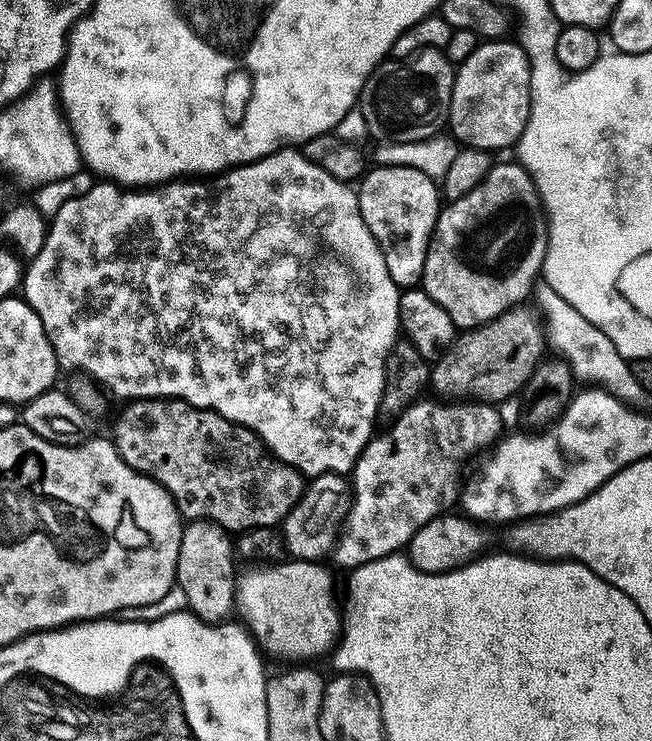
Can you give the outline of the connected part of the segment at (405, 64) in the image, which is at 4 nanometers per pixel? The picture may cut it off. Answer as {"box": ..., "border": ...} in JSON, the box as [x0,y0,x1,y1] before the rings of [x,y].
{"box":[358,48,456,144],"border":[[[423,48],[404,60],[385,58],[360,91],[358,109],[366,120],[369,137],[393,144],[437,135],[448,118],[455,76],[456,68],[439,48]]]}

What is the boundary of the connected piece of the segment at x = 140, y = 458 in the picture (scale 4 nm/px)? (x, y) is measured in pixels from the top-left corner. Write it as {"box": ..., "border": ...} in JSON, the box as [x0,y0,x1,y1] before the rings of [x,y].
{"box":[114,398,306,534],"border":[[[149,398],[147,400],[134,400],[125,403],[125,408],[121,410],[120,417],[116,420],[116,436],[114,443],[118,454],[125,460],[131,468],[154,478],[164,487],[174,499],[180,511],[181,517],[185,521],[190,520],[213,520],[216,524],[222,525],[230,534],[241,534],[251,531],[253,528],[276,528],[283,525],[284,520],[290,514],[290,510],[300,501],[306,487],[306,477],[303,472],[298,471],[294,466],[282,460],[276,459],[268,451],[263,440],[256,433],[251,432],[246,426],[230,422],[222,418],[222,414],[212,411],[210,408],[195,408],[192,404],[187,404],[184,400],[174,400],[171,398]]]}

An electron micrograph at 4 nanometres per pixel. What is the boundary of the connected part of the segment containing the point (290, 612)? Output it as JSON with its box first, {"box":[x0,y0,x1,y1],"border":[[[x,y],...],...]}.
{"box":[234,558,342,662],"border":[[[288,558],[288,559],[285,559],[285,561],[286,561],[285,564],[274,564],[278,562],[264,562],[264,565],[262,565],[261,568],[252,568],[249,570],[249,572],[241,571],[236,581],[236,596],[234,599],[234,608],[237,613],[240,611],[241,617],[239,617],[239,619],[242,621],[244,628],[246,628],[248,632],[250,633],[252,639],[256,641],[261,653],[263,653],[265,657],[273,656],[273,658],[276,660],[292,660],[288,662],[312,662],[312,659],[314,659],[315,656],[320,656],[323,654],[323,652],[325,652],[325,654],[328,654],[333,651],[334,645],[337,643],[338,637],[342,631],[342,612],[341,612],[341,609],[338,607],[338,602],[336,606],[336,588],[334,585],[332,585],[331,574],[328,573],[327,570],[323,568],[325,566],[323,563],[313,562],[310,560],[297,560],[295,558]]]}

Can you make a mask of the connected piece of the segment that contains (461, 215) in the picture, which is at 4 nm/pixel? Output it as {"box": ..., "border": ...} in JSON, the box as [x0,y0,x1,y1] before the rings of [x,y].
{"box":[422,162,548,330],"border":[[[512,162],[512,164],[493,163],[491,170],[486,174],[486,178],[482,178],[482,182],[478,182],[478,186],[474,186],[474,190],[470,190],[470,194],[445,203],[441,207],[440,216],[436,219],[436,228],[432,231],[432,237],[426,250],[422,287],[426,294],[430,294],[430,298],[434,298],[434,302],[438,302],[438,306],[442,306],[442,310],[446,310],[446,314],[450,314],[450,322],[454,322],[454,326],[458,330],[477,328],[494,318],[498,318],[504,312],[509,312],[511,308],[523,305],[527,301],[524,299],[527,296],[529,299],[533,295],[534,285],[537,283],[544,266],[544,255],[546,254],[547,245],[548,222],[540,203],[540,196],[536,192],[536,187],[530,178],[530,174],[518,162]]]}

